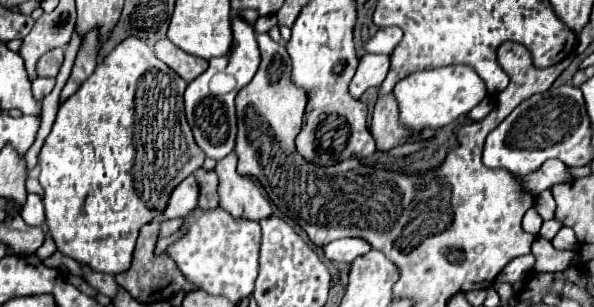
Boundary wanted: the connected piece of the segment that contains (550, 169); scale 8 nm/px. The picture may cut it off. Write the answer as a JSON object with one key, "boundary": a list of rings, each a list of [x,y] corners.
{"boundary":[[[551,159],[547,163],[543,163],[543,167],[531,175],[525,175],[525,177],[517,177],[517,181],[521,181],[521,185],[529,191],[529,193],[541,193],[553,185],[559,185],[559,183],[571,183],[573,181],[573,175],[569,173],[567,165],[563,165],[561,161],[557,159]]]}

